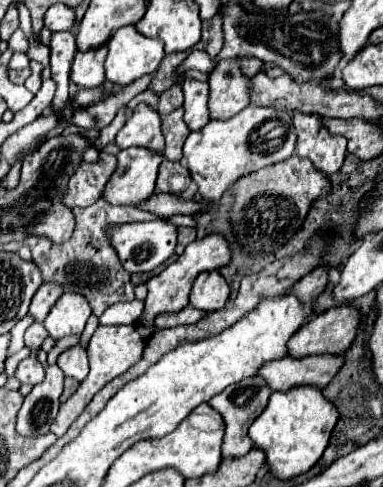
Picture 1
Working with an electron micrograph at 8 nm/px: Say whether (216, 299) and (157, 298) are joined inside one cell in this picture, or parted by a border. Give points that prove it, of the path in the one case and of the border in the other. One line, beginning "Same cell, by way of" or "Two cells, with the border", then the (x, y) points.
Two cells, with the border (189, 304), (190, 291), (192, 290), (194, 281), (198, 278), (198, 275), (200, 275), (200, 273), (210, 272), (215, 269), (218, 269)

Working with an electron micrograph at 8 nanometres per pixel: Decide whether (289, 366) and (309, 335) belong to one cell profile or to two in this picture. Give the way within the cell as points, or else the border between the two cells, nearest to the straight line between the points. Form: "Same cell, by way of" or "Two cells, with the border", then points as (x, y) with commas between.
Two cells, with the border (289, 356), (306, 357), (306, 355), (321, 355), (322, 353), (343, 355)

